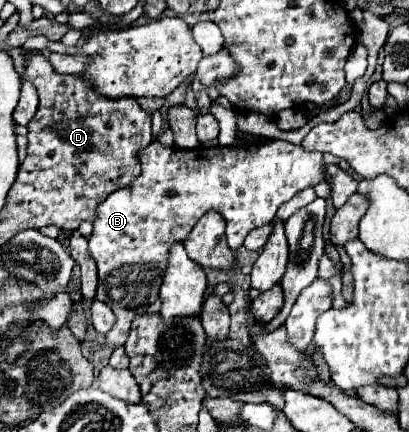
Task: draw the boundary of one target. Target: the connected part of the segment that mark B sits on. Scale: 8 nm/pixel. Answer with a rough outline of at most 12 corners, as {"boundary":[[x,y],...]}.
{"boundary":[[161,146],[89,236],[105,344],[157,300],[167,248],[217,210],[237,250],[325,180],[323,154]]}

